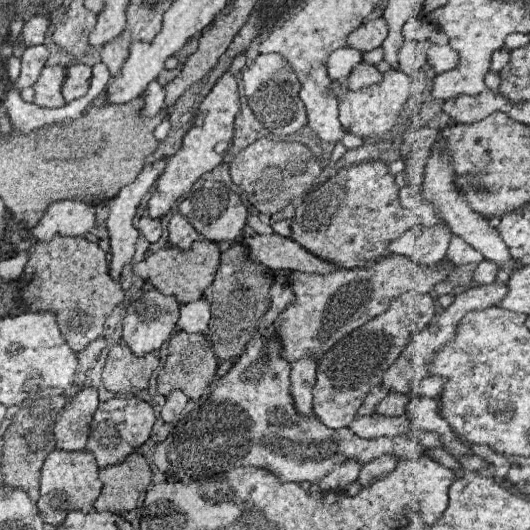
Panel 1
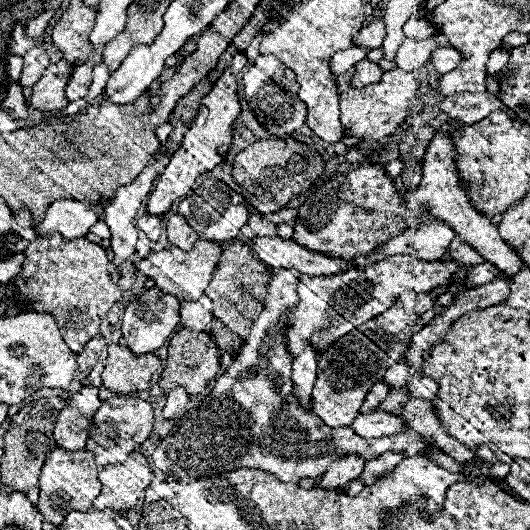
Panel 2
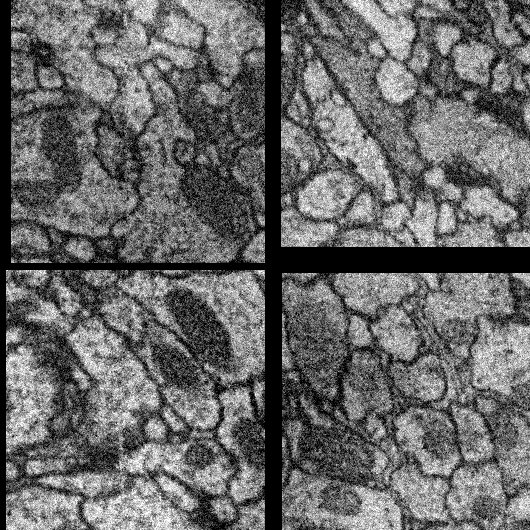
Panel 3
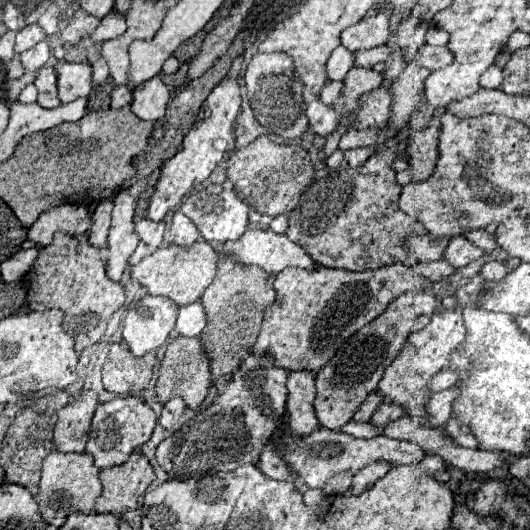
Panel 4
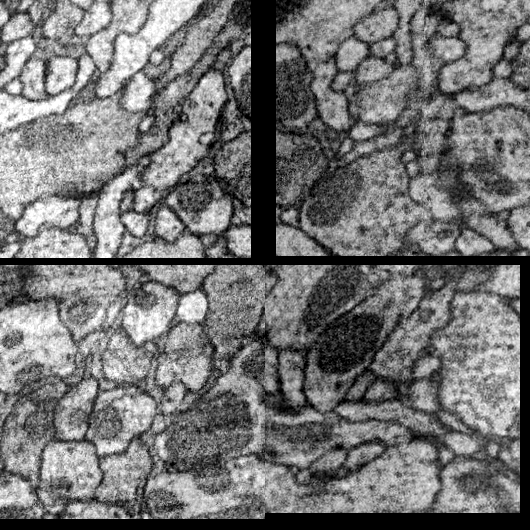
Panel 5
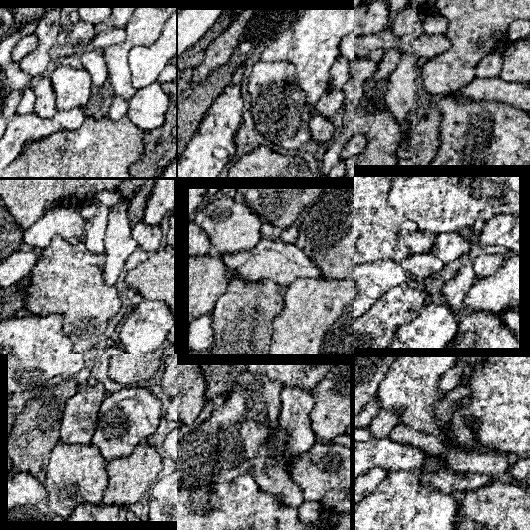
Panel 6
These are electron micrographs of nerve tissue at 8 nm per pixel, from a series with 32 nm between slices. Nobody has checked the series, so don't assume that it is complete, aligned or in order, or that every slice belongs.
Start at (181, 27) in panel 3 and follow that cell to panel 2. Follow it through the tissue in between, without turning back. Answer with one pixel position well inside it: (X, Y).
(372, 37)

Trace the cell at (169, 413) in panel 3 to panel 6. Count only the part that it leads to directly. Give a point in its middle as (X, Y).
(364, 418)

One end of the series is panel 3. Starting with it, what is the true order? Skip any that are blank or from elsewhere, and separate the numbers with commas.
3, 6, 4, 5, 1, 2

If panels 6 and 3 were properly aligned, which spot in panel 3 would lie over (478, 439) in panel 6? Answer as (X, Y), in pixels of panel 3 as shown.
(58, 441)

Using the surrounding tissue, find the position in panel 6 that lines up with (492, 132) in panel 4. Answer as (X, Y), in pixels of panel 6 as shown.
(491, 120)

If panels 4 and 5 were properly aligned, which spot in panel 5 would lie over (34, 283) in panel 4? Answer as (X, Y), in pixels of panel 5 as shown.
(34, 272)

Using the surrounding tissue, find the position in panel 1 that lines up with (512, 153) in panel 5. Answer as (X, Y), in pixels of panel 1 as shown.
(502, 162)

